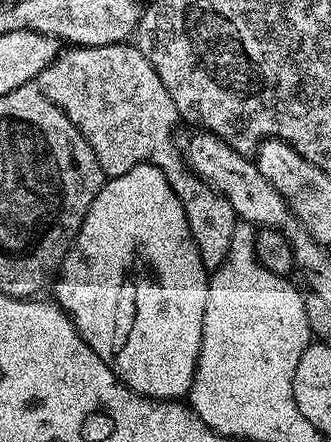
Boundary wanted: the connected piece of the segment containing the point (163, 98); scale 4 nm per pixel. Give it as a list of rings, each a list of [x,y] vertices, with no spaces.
[[[128,41],[101,47],[69,46],[61,50],[49,67],[42,69],[38,86],[41,93],[82,133],[105,176],[121,175],[143,163],[157,167],[168,178],[168,184],[172,186],[174,193],[180,198],[180,204],[184,206],[192,240],[196,242],[196,248],[200,251],[205,268],[215,269],[224,264],[226,255],[230,253],[230,241],[234,238],[234,229],[238,225],[234,209],[230,201],[223,199],[215,187],[204,184],[188,166],[188,160],[182,154],[181,144],[179,142],[176,144],[178,116],[174,101],[170,93],[166,93],[166,85],[162,85],[150,61],[142,57],[136,46]]]

